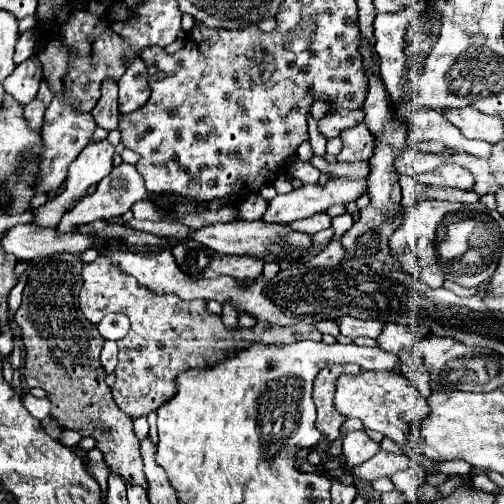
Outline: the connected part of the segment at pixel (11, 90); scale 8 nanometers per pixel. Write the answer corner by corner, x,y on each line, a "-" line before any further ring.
32,56
30,60
16,66
16,70
6,78
2,86
20,106
26,106
36,98
36,92
40,88
40,78
42,78
40,60

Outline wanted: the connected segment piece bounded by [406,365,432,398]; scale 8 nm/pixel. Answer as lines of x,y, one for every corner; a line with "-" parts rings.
421,365
416,371
406,374
406,378
424,397
428,398
432,392
430,388
430,372
426,365

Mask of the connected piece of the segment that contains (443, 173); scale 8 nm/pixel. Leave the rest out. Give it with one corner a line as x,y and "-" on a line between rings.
446,166
446,168
436,168
430,172
432,176
428,178
432,186
446,186
446,188
460,188
460,190
472,190
474,178
472,174
462,168
462,166

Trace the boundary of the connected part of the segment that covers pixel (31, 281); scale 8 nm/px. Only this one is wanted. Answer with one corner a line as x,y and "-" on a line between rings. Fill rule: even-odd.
58,254
52,258
44,258
32,266
24,294
22,294
22,304
20,304
18,312
14,314
14,320
20,326
24,350
26,350
24,378
26,378
28,388
42,388
46,392
46,398
52,404
50,416
54,420
58,420
58,424
62,428
74,430
82,438
92,436
96,440
96,448
102,450
104,460
114,474
118,474
126,484
132,482
136,486
142,486
144,490
148,490
144,464
142,464
142,456
140,456
140,444
132,432
132,420
124,418
124,414
120,414
120,410
116,410
110,388
104,382
106,374
100,364
100,350
104,346
104,338
96,330
96,324
92,324
84,318
84,314
78,306
80,270
82,270
82,260
74,254

